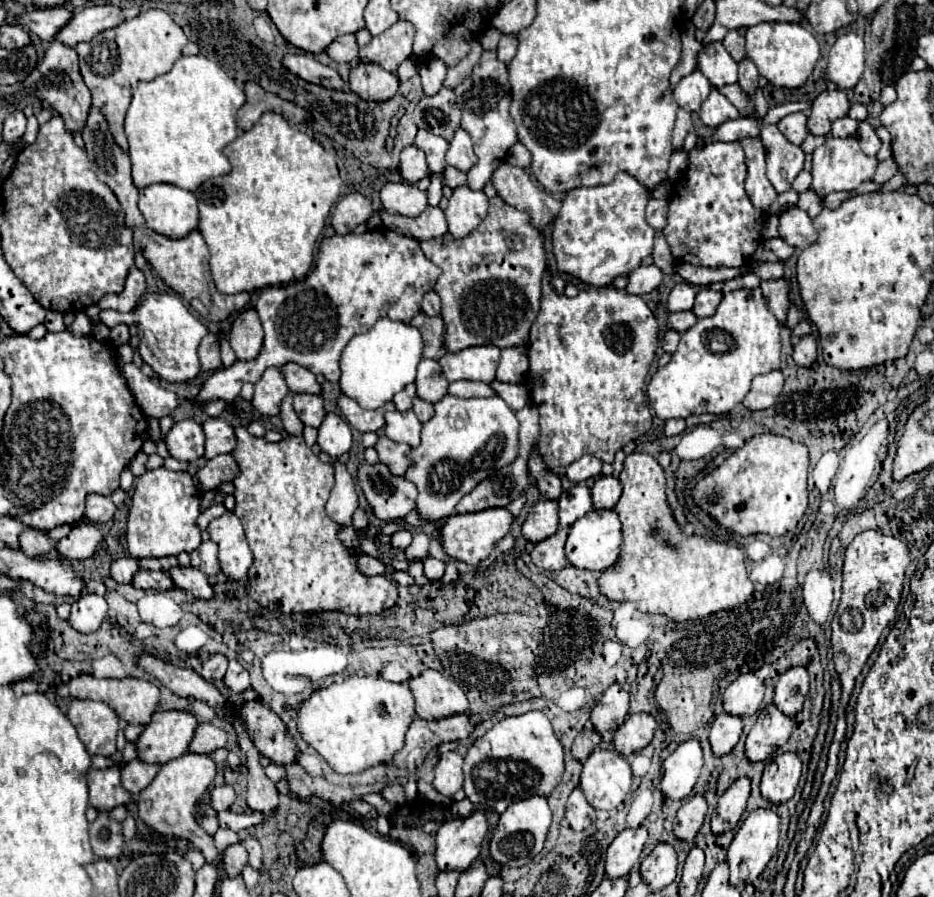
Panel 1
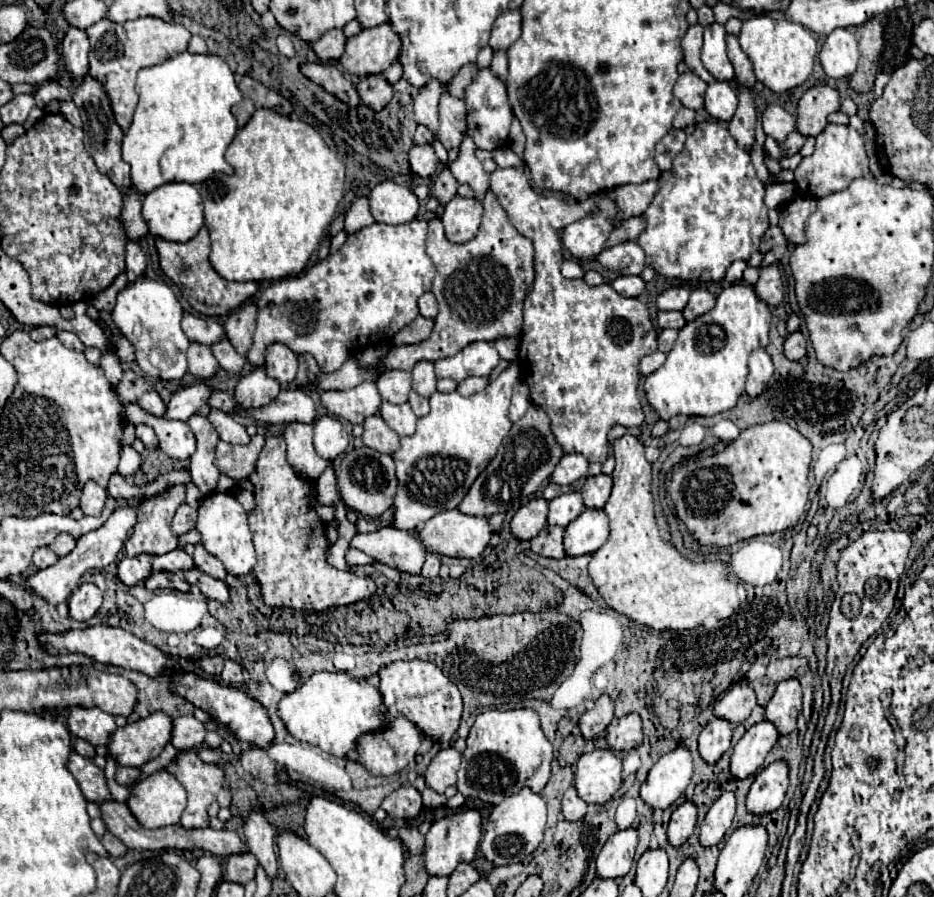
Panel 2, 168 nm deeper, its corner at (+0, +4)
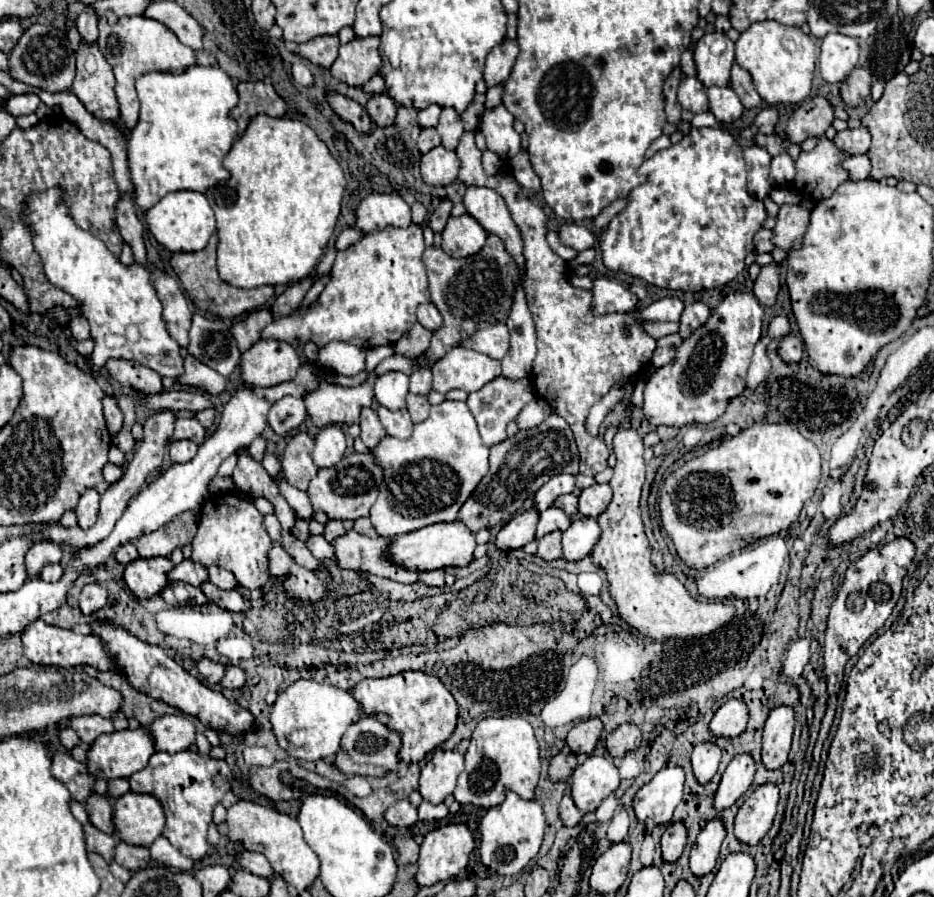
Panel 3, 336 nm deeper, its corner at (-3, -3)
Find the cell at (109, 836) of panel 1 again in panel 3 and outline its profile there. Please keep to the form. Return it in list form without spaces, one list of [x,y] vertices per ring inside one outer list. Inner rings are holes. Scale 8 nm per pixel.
[[[124,842],[116,844],[116,858],[114,858],[120,866],[136,872],[148,866],[150,862],[150,850],[144,846],[130,846]]]

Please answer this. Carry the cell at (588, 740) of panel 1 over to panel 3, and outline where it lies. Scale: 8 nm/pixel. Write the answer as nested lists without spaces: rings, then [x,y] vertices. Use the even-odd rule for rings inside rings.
[[[560,752],[556,754],[552,760],[550,760],[550,768],[548,768],[548,778],[552,782],[560,782],[560,780],[566,780],[572,776],[572,772],[576,770],[578,766],[578,760],[576,760],[576,754],[572,752]]]

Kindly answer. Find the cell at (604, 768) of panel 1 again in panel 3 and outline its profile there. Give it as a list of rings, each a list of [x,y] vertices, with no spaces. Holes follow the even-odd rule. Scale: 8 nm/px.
[[[586,756],[586,760],[572,774],[572,800],[582,812],[592,812],[604,798],[616,792],[618,784],[618,768],[610,760]]]

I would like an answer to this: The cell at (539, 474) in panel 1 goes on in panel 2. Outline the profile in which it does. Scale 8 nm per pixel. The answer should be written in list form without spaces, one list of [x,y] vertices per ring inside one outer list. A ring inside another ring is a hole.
[[[549,483],[549,485],[545,487],[545,491],[543,491],[543,497],[545,497],[547,501],[551,501],[551,499],[555,499],[557,495],[561,495],[561,493],[569,493],[569,491],[573,491],[573,487],[571,487],[571,485],[557,485],[557,483]]]

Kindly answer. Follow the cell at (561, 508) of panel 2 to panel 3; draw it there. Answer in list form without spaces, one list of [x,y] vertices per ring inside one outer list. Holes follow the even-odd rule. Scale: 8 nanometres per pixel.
[[[550,506],[548,510],[544,510],[540,514],[538,526],[536,526],[536,538],[542,538],[544,534],[552,532],[552,530],[566,530],[570,526],[570,518],[564,514],[564,510]]]

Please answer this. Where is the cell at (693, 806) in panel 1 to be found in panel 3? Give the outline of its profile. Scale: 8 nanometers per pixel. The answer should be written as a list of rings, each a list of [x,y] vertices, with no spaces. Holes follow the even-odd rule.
[[[670,824],[662,836],[662,860],[672,864],[680,858],[684,846],[686,846],[686,836],[688,832],[684,830],[684,824]]]

